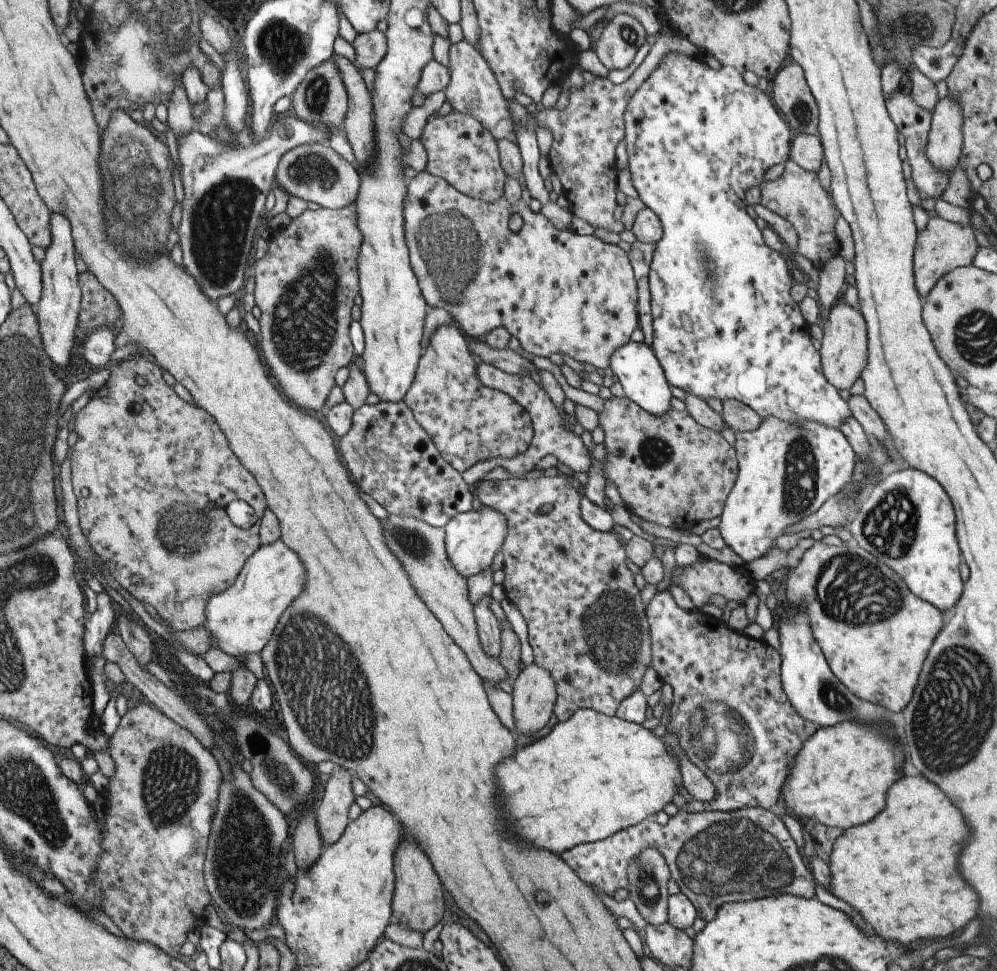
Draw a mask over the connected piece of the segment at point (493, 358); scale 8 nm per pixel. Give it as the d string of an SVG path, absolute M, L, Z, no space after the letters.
M484 339L480 340L480 342L472 342L468 343L469 351L474 356L479 356L482 358L483 363L490 364L503 372L512 374L512 375L530 375L530 372L538 371L540 374L540 370L530 362L530 360L526 360L524 356L512 351L509 347L506 349L492 349L488 344L484 341Z

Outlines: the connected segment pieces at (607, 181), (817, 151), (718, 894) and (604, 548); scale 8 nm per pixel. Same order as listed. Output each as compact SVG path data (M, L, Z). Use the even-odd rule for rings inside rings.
M658 32L656 44L650 48L644 62L634 70L634 74L623 84L614 85L608 78L596 78L594 82L585 82L582 90L571 88L570 98L564 110L545 108L536 114L537 124L552 132L554 142L550 148L549 162L552 172L560 179L564 187L564 196L571 203L570 210L576 217L580 217L594 229L604 228L610 232L621 233L625 230L621 220L616 220L616 192L617 189L617 165L615 150L618 143L625 136L624 114L628 104L638 91L638 88L646 82L650 74L663 62L663 59L671 53L679 53L688 57L695 57L699 52L687 39L678 35Z
M809 133L794 134L790 144L789 158L804 170L817 174L824 163L823 147L819 137Z
M747 807L744 809L739 809L738 811L711 811L711 812L698 812L698 813L690 813L685 810L680 810L676 814L676 816L672 816L666 824L666 826L661 826L657 822L655 822L655 818L647 818L643 822L636 824L635 826L629 827L628 829L623 829L614 835L608 836L600 841L595 841L594 843L585 843L582 846L576 846L576 848L572 848L572 850L566 850L564 854L562 854L562 860L584 880L584 882L588 882L588 884L594 884L600 890L603 890L610 896L612 896L613 892L618 888L624 888L628 890L628 880L627 880L627 869L630 865L630 862L635 859L640 852L646 847L650 846L658 847L660 853L664 856L666 860L667 866L669 867L669 872L671 873L671 878L676 881L676 884L680 887L680 891L694 904L694 907L702 912L703 920L706 919L706 922L712 921L717 916L717 911L725 904L732 902L741 902L741 901L752 901L755 899L762 899L767 897L778 897L782 894L793 895L801 898L813 899L816 898L815 887L814 884L814 876L812 873L808 871L808 868L803 864L802 858L798 852L798 848L790 836L784 822L782 822L780 816L777 811L765 810L761 807Z
M562 475L536 478L486 480L477 486L476 498L484 507L505 517L507 536L501 548L505 557L504 591L528 625L534 663L551 672L557 685L553 714L565 722L579 709L617 715L620 703L640 690L652 663L651 637L641 592L627 568L625 546L614 534L596 531L581 518L581 496Z

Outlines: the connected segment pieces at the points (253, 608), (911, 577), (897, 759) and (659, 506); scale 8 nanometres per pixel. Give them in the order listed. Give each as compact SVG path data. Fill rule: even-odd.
M277 542L248 558L236 581L225 592L211 595L205 605L205 624L211 646L232 657L260 653L269 642L280 616L296 600L305 584L305 569L298 556Z
M907 465L899 472L886 476L864 496L861 508L848 529L856 542L862 548L868 548L868 552L872 552L880 562L886 562L886 566L902 578L916 597L924 599L944 614L959 602L964 582L959 568L962 558L955 536L955 515L949 497L933 477ZM888 552L898 552L900 556L892 558Z
M852 722L818 727L816 732L801 744L797 756L793 759L793 765L781 785L782 800L788 814L800 824L808 820L844 832L851 827L868 823L884 809L890 786L904 776L906 757L904 743L900 742L892 724L883 725L880 729Z
M612 397L598 413L599 426L604 431L606 460L601 463L605 482L612 482L632 514L641 520L686 531L702 520L714 520L723 509L736 483L739 465L737 453L720 433L703 428L690 414L671 408L662 417L651 416L627 397Z

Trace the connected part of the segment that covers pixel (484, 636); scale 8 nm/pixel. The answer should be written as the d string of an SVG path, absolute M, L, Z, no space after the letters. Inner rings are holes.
M490 594L481 598L473 606L475 622L477 625L477 634L483 650L488 656L499 658L501 646L501 630L498 620L491 610Z

